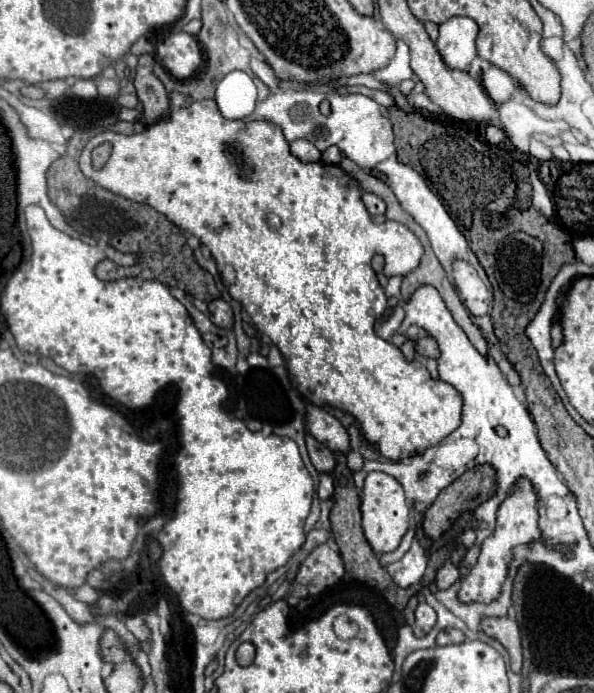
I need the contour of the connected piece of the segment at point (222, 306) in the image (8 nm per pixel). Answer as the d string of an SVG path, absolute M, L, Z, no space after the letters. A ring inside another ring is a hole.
M214 300L208 304L208 310L210 310L210 318L216 326L220 328L232 328L234 326L234 314L232 314L232 308L224 302L224 300Z

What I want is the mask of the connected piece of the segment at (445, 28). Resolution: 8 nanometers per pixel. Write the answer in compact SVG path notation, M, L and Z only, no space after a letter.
M454 16L448 22L440 24L440 36L436 48L452 70L468 70L476 58L476 36L478 24L468 16Z

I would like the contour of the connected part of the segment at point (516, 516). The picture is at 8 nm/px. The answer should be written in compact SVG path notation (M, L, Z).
M520 478L510 494L504 498L496 512L496 530L492 536L488 536L480 546L478 562L470 568L470 572L460 580L458 600L464 604L470 602L484 602L490 604L500 596L502 584L508 578L508 568L512 562L512 550L518 544L532 544L536 540L544 540L540 528L538 528L538 494L532 488L532 482L528 478Z

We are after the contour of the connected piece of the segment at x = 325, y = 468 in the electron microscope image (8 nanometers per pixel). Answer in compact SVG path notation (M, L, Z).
M310 434L306 436L306 446L308 446L308 454L310 454L310 460L312 460L314 468L320 474L332 474L332 470L336 468L336 456L334 456L334 452L330 452L326 446L322 446Z

